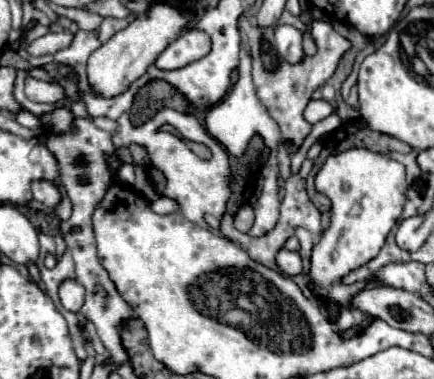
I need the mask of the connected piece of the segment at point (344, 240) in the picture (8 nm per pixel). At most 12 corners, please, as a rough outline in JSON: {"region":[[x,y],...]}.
{"region":[[353,147],[315,189],[331,225],[311,279],[329,287],[373,259],[405,203],[405,165]]}

